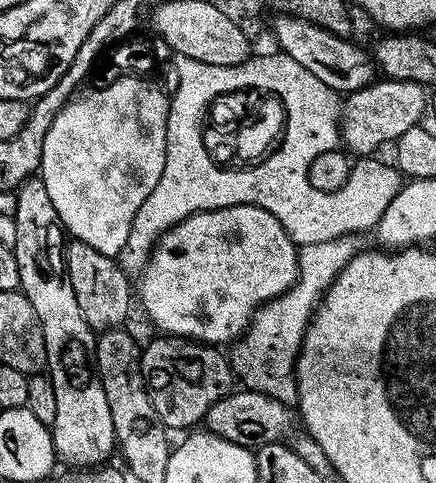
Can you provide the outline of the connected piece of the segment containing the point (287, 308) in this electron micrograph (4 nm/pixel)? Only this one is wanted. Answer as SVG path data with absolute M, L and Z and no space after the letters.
M368 231L351 232L333 239L316 241L315 244L303 245L298 249L296 282L287 292L265 302L253 314L247 330L230 349L232 352L229 352L229 359L233 373L246 389L259 391L286 404L296 401L294 370L313 311L342 268L354 256L364 253L370 244L371 236Z

